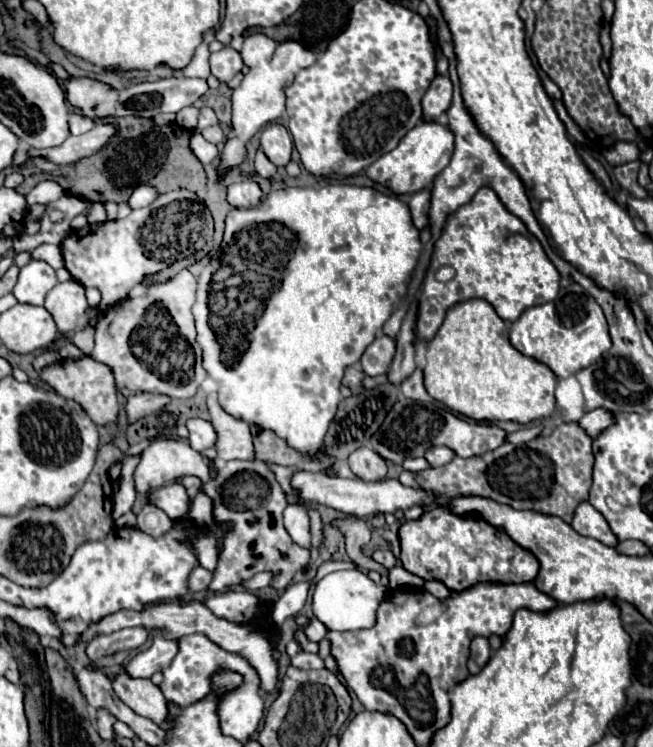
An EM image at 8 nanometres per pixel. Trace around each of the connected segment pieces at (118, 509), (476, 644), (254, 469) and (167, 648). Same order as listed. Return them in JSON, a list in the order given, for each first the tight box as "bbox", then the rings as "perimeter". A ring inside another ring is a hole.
[{"bbox":[114,457,140,519],"perimeter":[[[124,457],[120,481],[118,481],[119,490],[114,494],[114,519],[128,513],[132,509],[132,503],[135,502],[136,490],[133,473],[138,465],[138,459],[140,457]]]},{"bbox":[470,637,490,667],"perimeter":[[[474,637],[470,643],[470,657],[482,667],[484,661],[488,661],[490,657],[490,645],[486,637]]]},{"bbox":[202,459,310,591],"perimeter":[[[252,459],[244,465],[228,461],[226,467],[216,469],[216,475],[202,485],[202,491],[212,499],[214,521],[230,527],[224,533],[222,551],[218,555],[218,565],[208,591],[226,591],[252,579],[260,571],[280,573],[282,589],[290,583],[296,571],[306,567],[310,561],[310,551],[296,545],[282,523],[282,511],[286,509],[288,501],[266,461]]]},{"bbox":[126,633,178,677],"perimeter":[[[162,633],[154,635],[152,645],[146,651],[140,651],[130,663],[126,671],[132,677],[152,677],[156,671],[162,671],[170,665],[170,661],[178,653],[178,639],[166,639]]]}]

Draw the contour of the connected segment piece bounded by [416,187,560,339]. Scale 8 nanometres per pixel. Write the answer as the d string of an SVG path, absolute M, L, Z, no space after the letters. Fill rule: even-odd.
M482 187L468 205L462 205L454 215L448 217L444 233L434 245L422 299L418 305L416 329L418 329L418 335L432 339L436 335L438 327L442 325L442 317L446 315L446 311L452 305L456 305L458 301L466 301L472 297L486 299L504 321L516 321L524 309L552 301L558 295L558 289L560 289L560 273L556 271L552 261L546 257L540 241L536 241L536 237L532 237L532 233L528 233L526 225L516 215L508 213L508 209L500 203L500 199L496 197L496 193L490 187ZM442 265L450 265L456 269L456 277L448 283L440 283L434 279L434 273Z

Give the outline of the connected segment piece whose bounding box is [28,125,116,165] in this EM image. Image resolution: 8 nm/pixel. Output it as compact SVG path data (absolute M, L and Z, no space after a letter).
M96 125L92 131L84 135L70 135L60 147L50 147L50 149L28 149L28 159L42 157L46 161L52 161L54 165L70 165L80 161L82 157L88 157L96 153L112 135L114 135L112 125Z

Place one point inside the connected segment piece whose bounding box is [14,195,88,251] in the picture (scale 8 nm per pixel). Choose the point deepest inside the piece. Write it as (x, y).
(55, 224)

